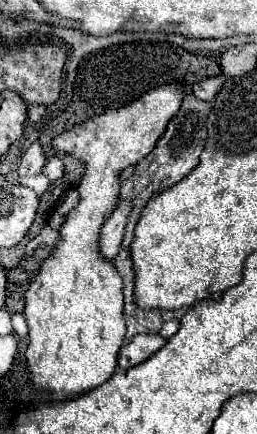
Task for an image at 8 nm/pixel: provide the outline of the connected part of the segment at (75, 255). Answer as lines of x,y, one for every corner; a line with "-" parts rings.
158,86
158,90
150,90
150,94
144,94
142,98
138,98
138,102
132,102
130,106
108,110
100,116
94,116
74,126
72,130
58,134
52,140
54,148
78,158
86,166
86,172
78,184
80,200
76,208
70,210
64,224
60,226
58,230
60,238
52,254
42,262
38,274
34,276
24,296
26,298
24,314
28,322
28,340
30,340
26,348
30,378
38,390
50,392
54,400
64,400
80,392
86,392
90,388
96,388
104,384
116,370
116,356
118,356
118,350
126,334
126,324
122,316
122,306
124,306
122,304
122,278
114,262
102,258
98,236
100,236
104,222
118,206
122,170
128,166
136,166
140,160
144,160
152,152
158,138
162,136
162,130
166,128
166,122
178,112
182,94
184,94
182,86
174,86
174,88

